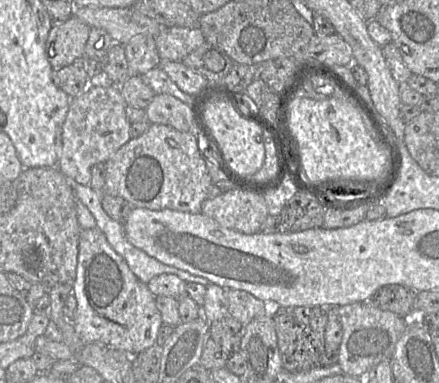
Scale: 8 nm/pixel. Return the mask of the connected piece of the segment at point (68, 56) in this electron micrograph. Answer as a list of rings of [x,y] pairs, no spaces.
[[[71,16],[63,22],[53,22],[46,41],[46,57],[54,71],[67,67],[85,56],[90,30],[91,27],[75,16]]]

